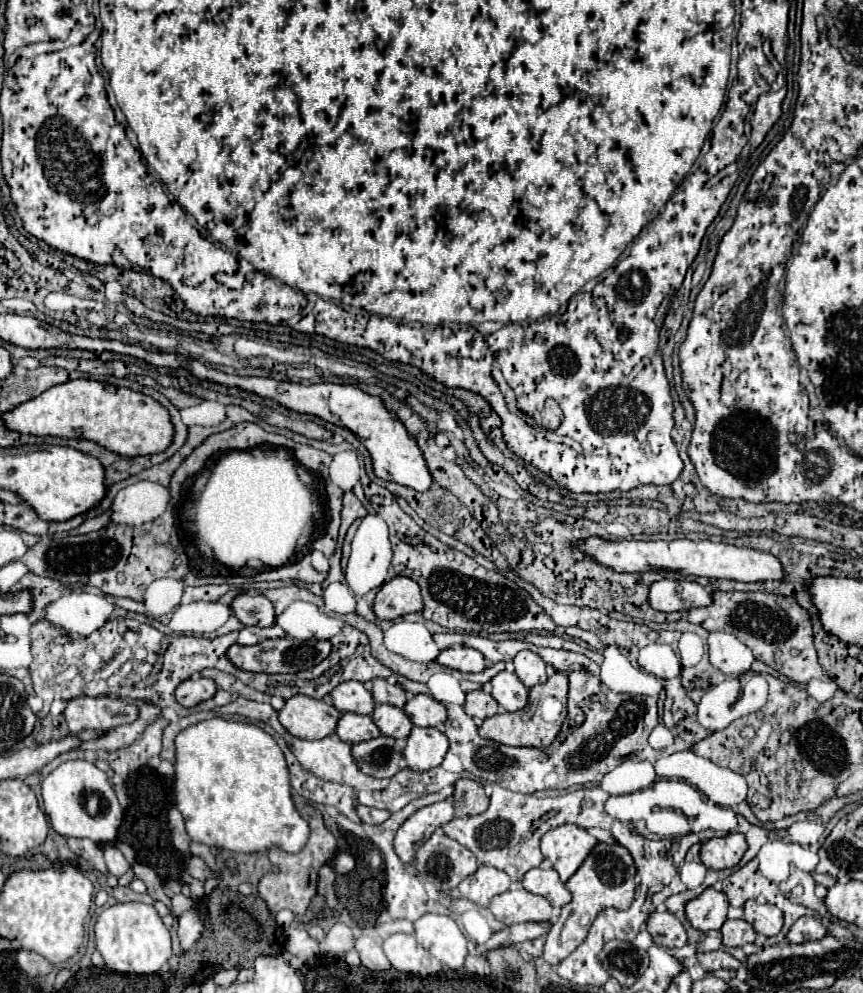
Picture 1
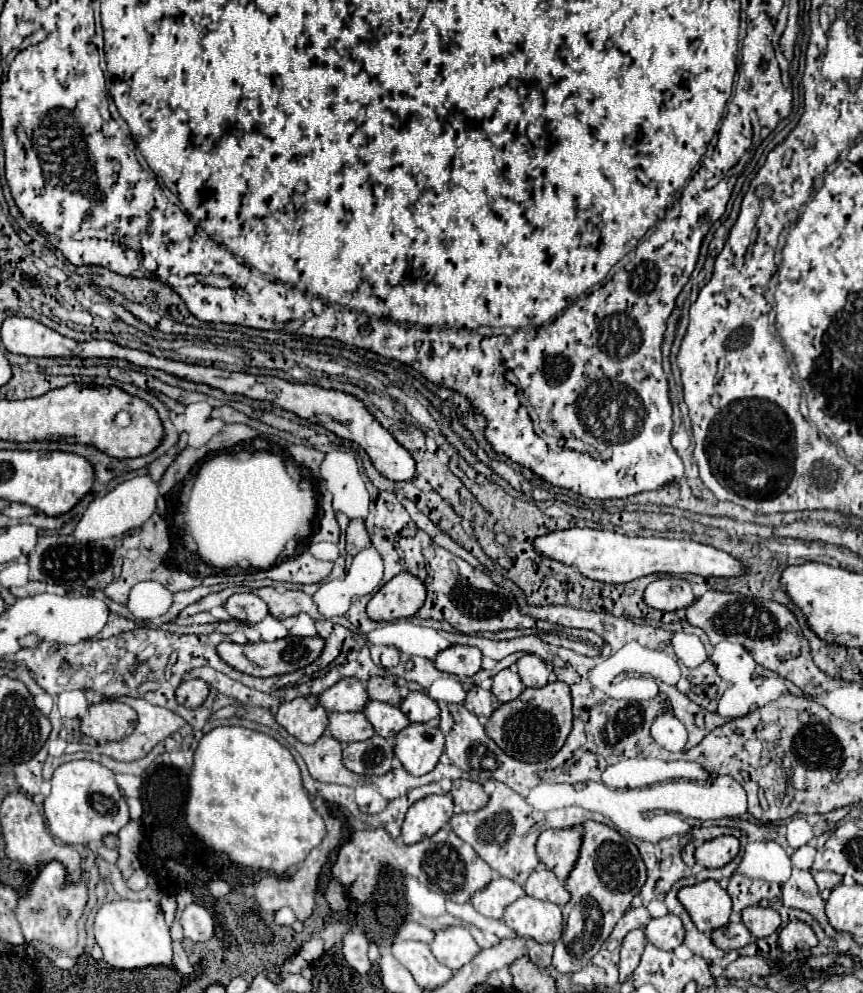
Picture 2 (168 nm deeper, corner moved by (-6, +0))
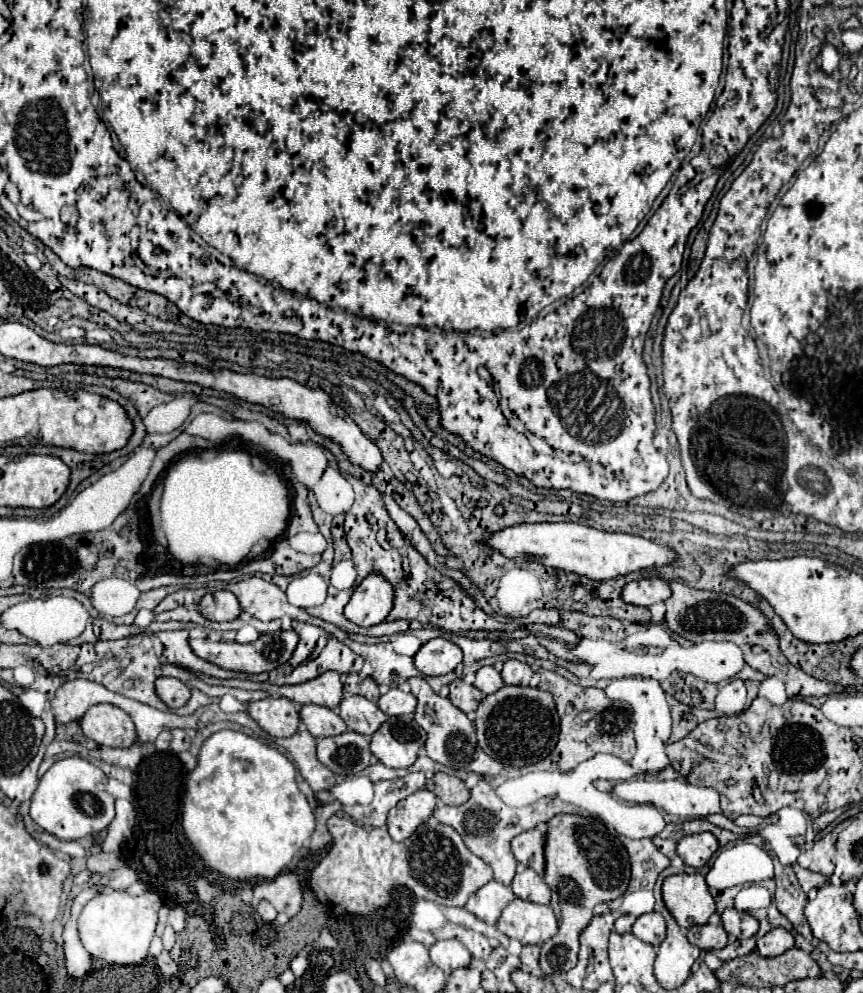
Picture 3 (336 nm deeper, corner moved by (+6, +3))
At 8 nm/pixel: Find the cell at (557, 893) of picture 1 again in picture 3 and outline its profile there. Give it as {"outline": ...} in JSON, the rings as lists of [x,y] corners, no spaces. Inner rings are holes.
{"outline":[[[524,868],[518,872],[512,880],[512,890],[518,898],[536,902],[536,904],[548,904],[550,902],[550,888],[546,886],[544,878],[538,876],[532,868]]]}

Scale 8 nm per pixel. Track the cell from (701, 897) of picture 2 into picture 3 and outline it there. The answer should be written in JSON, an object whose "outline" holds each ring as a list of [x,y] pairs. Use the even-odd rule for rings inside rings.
{"outline":[[[702,874],[668,876],[662,884],[662,898],[668,912],[686,930],[696,924],[706,924],[716,910]]]}

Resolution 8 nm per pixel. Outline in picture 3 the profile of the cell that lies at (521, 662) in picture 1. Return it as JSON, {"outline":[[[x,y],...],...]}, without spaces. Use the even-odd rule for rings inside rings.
{"outline":[[[508,660],[502,668],[502,680],[504,684],[514,684],[514,686],[528,686],[532,678],[532,668],[524,662],[518,660]]]}

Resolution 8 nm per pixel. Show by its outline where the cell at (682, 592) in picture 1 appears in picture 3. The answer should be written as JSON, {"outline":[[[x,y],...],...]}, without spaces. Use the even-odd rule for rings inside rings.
{"outline":[[[642,578],[622,588],[622,600],[634,606],[652,606],[670,598],[670,586],[662,578]]]}

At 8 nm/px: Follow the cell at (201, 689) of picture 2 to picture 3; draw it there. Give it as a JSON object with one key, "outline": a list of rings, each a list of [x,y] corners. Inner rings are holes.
{"outline":[[[160,676],[156,680],[156,694],[168,708],[176,710],[176,708],[180,708],[180,706],[184,706],[188,702],[190,688],[184,682],[176,680],[176,678]]]}

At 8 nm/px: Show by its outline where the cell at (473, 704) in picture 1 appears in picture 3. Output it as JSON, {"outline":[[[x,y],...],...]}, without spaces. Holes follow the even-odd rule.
{"outline":[[[456,678],[448,688],[450,688],[450,696],[448,698],[452,700],[452,704],[456,708],[460,708],[462,712],[466,712],[466,714],[474,712],[478,708],[478,704],[482,702],[482,698],[484,698],[484,694],[478,688],[466,684],[460,678]]]}

